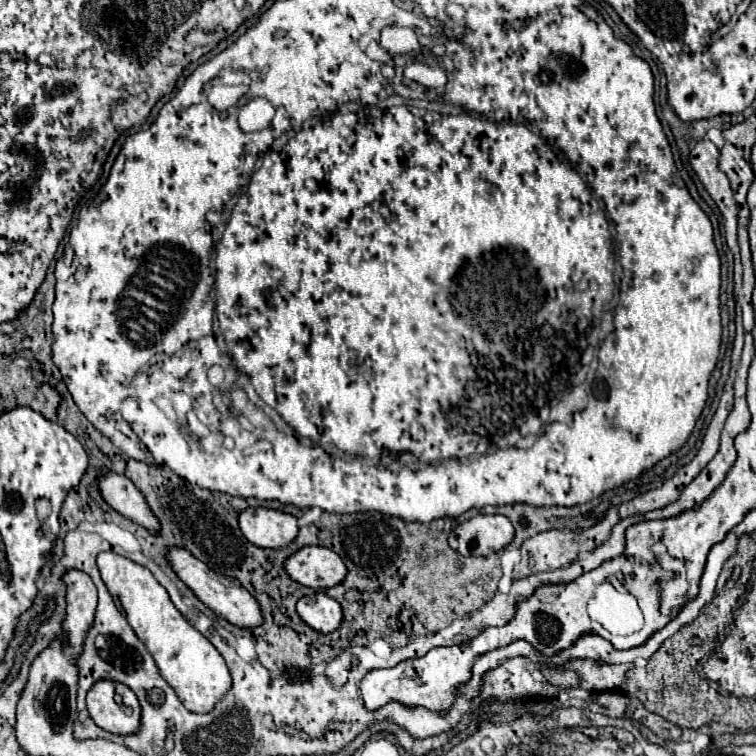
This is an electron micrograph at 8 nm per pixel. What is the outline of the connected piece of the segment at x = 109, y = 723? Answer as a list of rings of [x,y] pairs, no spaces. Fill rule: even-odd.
[[[99,679],[87,693],[87,711],[89,717],[99,725],[101,729],[109,733],[129,735],[135,733],[139,727],[139,701],[135,693],[117,681],[111,679]],[[115,695],[123,697],[123,705],[115,703]]]

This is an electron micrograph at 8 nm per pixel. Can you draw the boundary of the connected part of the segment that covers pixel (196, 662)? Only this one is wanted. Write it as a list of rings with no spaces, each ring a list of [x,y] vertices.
[[[101,551],[97,567],[109,593],[119,599],[129,625],[153,655],[163,679],[175,689],[181,703],[193,713],[209,713],[231,687],[231,675],[221,653],[175,609],[165,587],[157,583],[149,569],[113,551]]]

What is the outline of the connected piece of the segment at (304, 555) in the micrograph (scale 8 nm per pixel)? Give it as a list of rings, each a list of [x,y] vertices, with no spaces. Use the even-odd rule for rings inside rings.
[[[319,545],[301,547],[297,553],[285,559],[283,567],[293,581],[313,589],[333,587],[347,575],[347,567],[341,557],[335,551]]]

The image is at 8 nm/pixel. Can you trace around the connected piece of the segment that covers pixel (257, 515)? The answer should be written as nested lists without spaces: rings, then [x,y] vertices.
[[[247,507],[239,513],[241,533],[257,547],[283,547],[297,537],[297,519],[291,513],[265,507]]]

